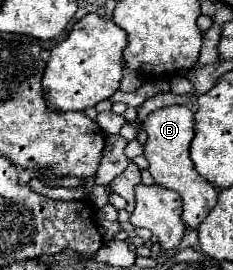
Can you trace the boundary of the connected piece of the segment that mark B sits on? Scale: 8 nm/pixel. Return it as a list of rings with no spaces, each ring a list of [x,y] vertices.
[[[167,106],[151,112],[143,120],[143,128],[149,134],[145,142],[145,158],[149,162],[149,172],[155,182],[163,188],[171,188],[181,194],[183,200],[183,222],[191,228],[197,228],[201,220],[217,202],[217,188],[197,174],[195,164],[189,158],[189,144],[195,136],[195,112],[189,106]]]

